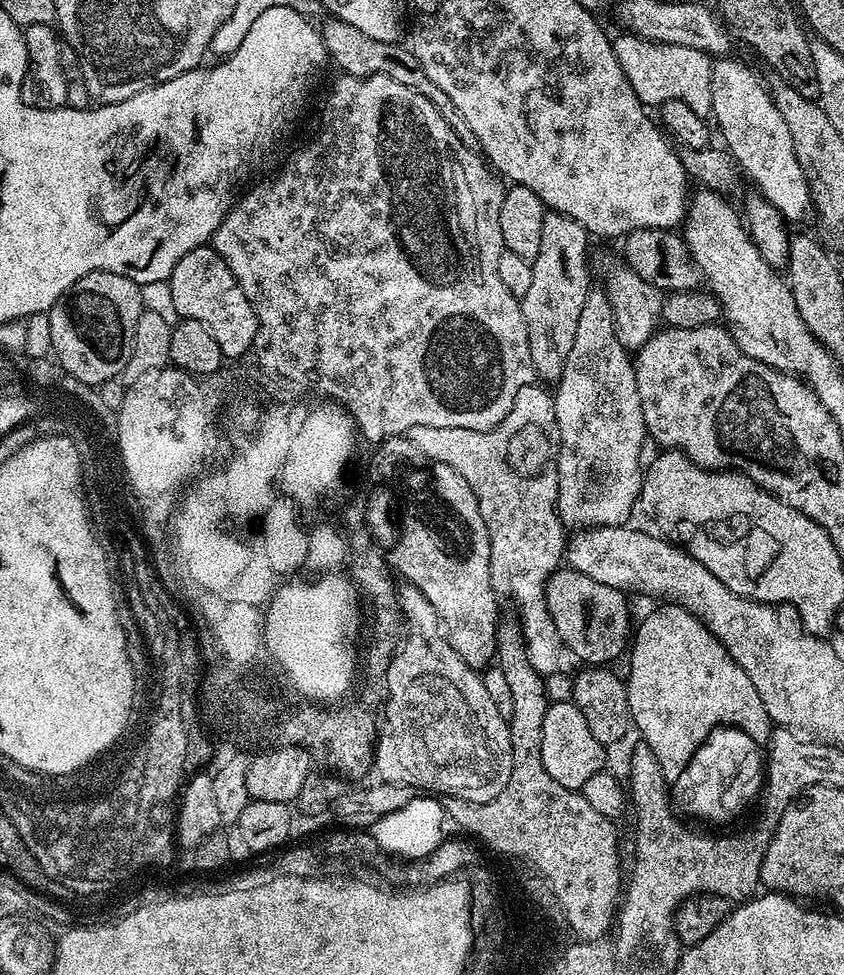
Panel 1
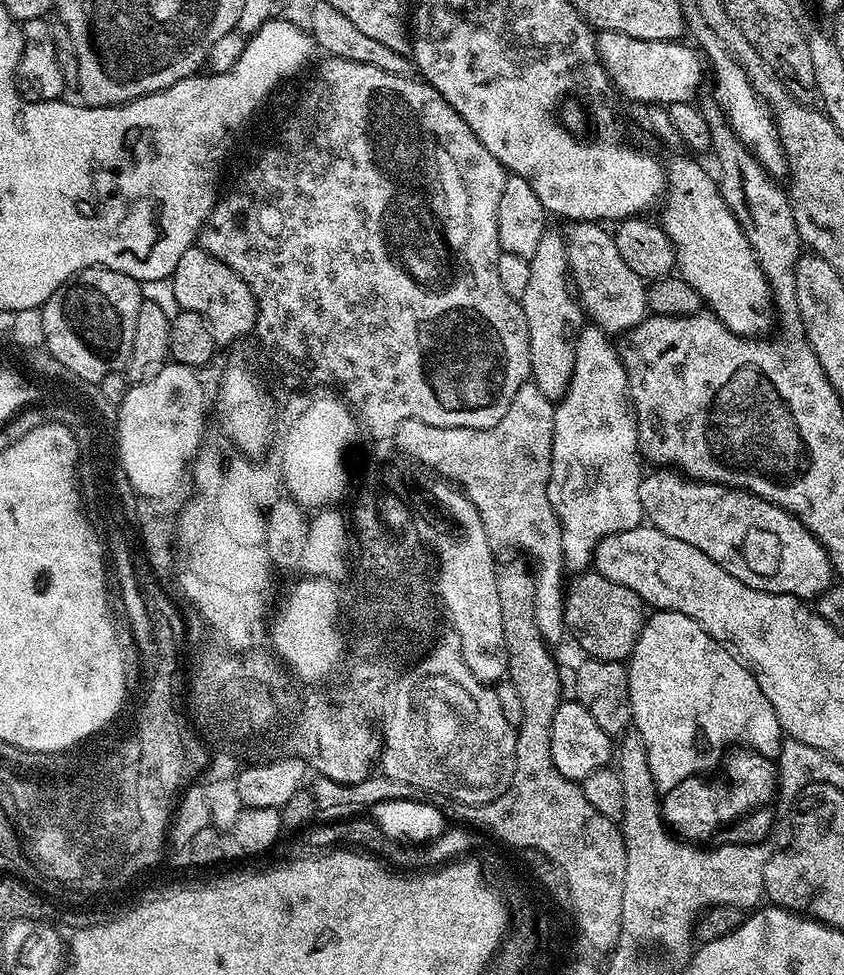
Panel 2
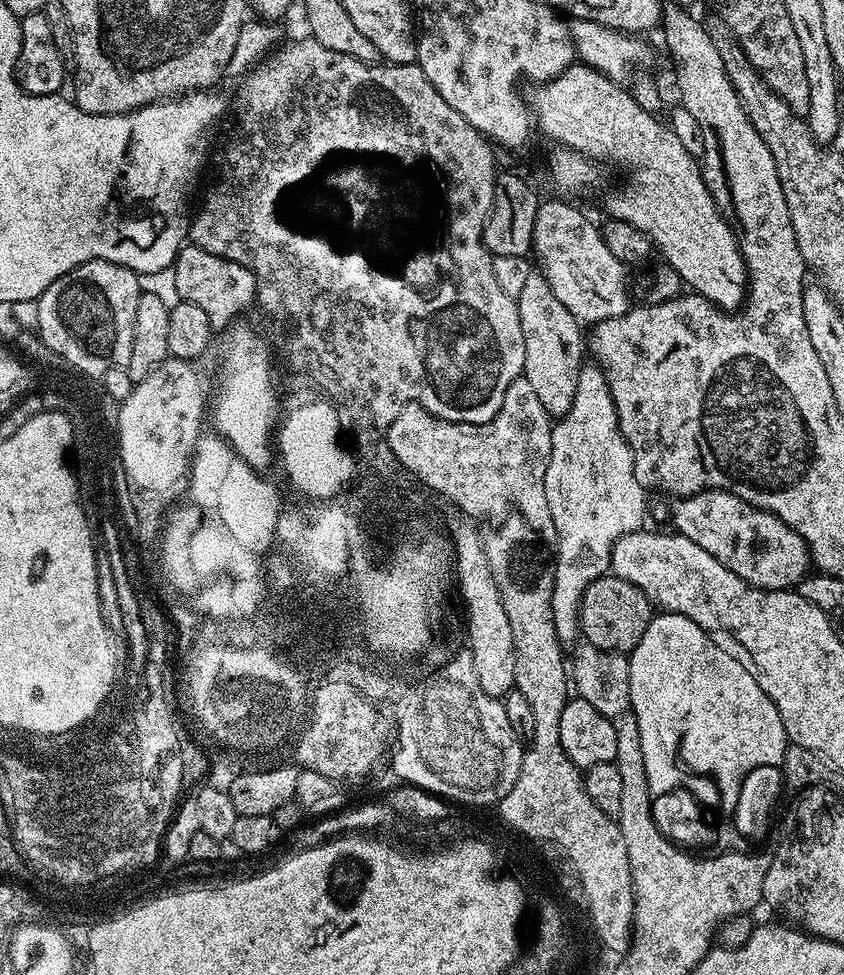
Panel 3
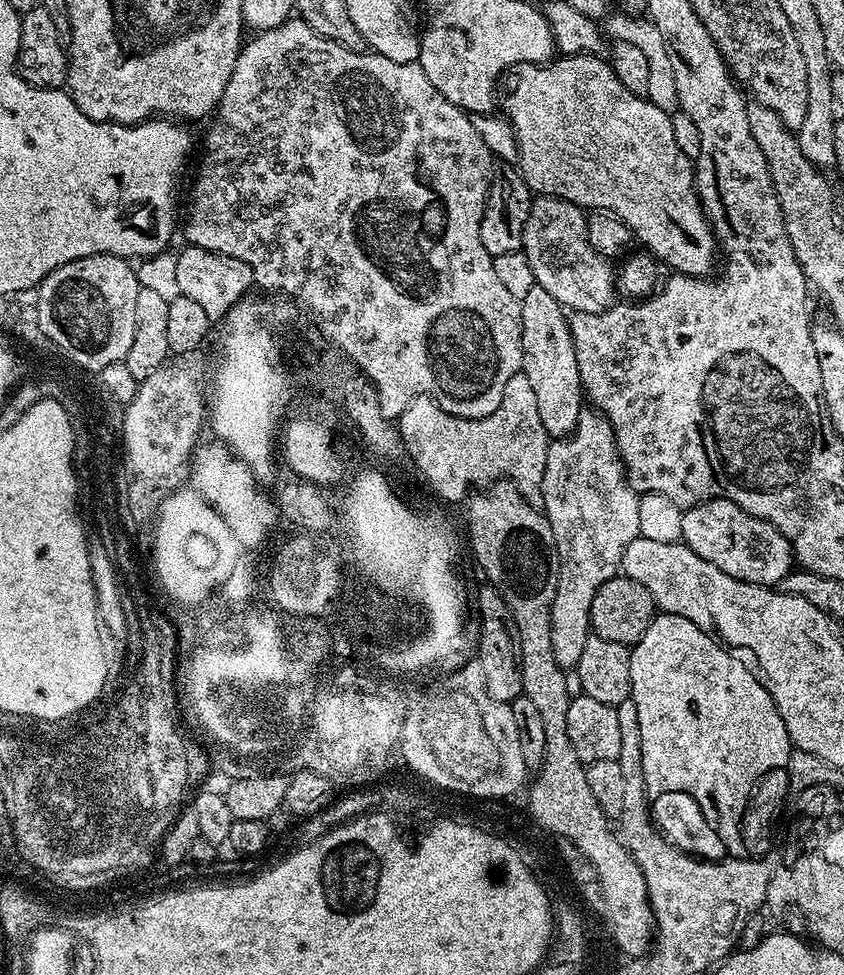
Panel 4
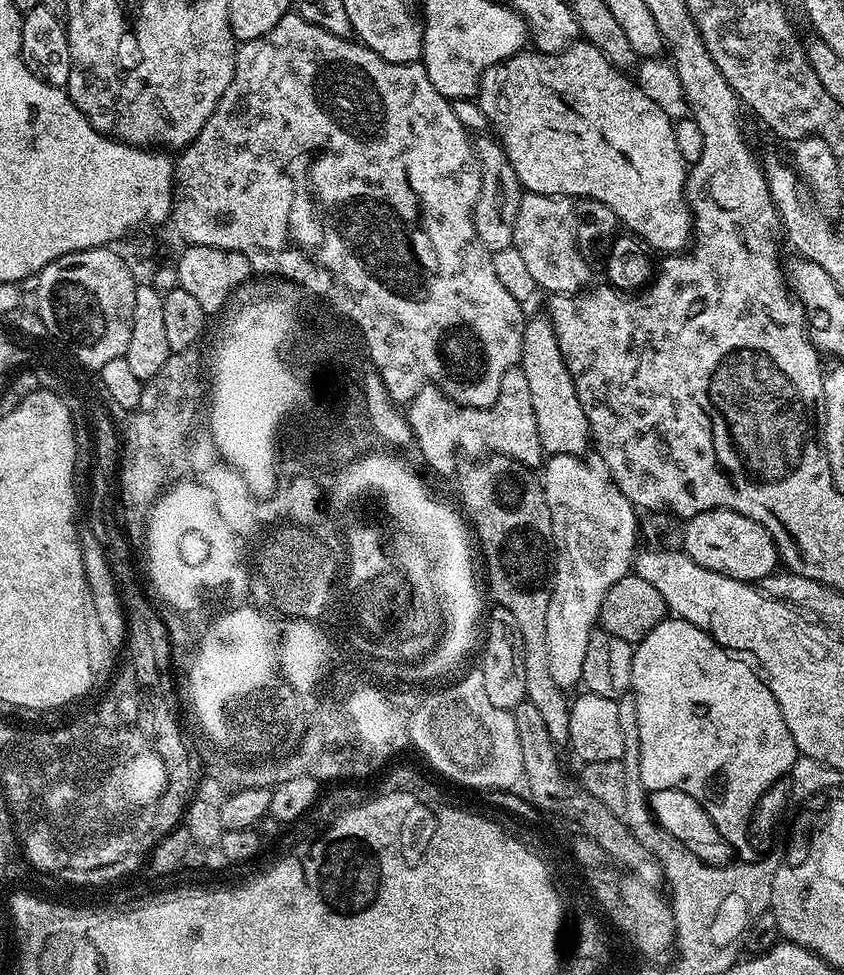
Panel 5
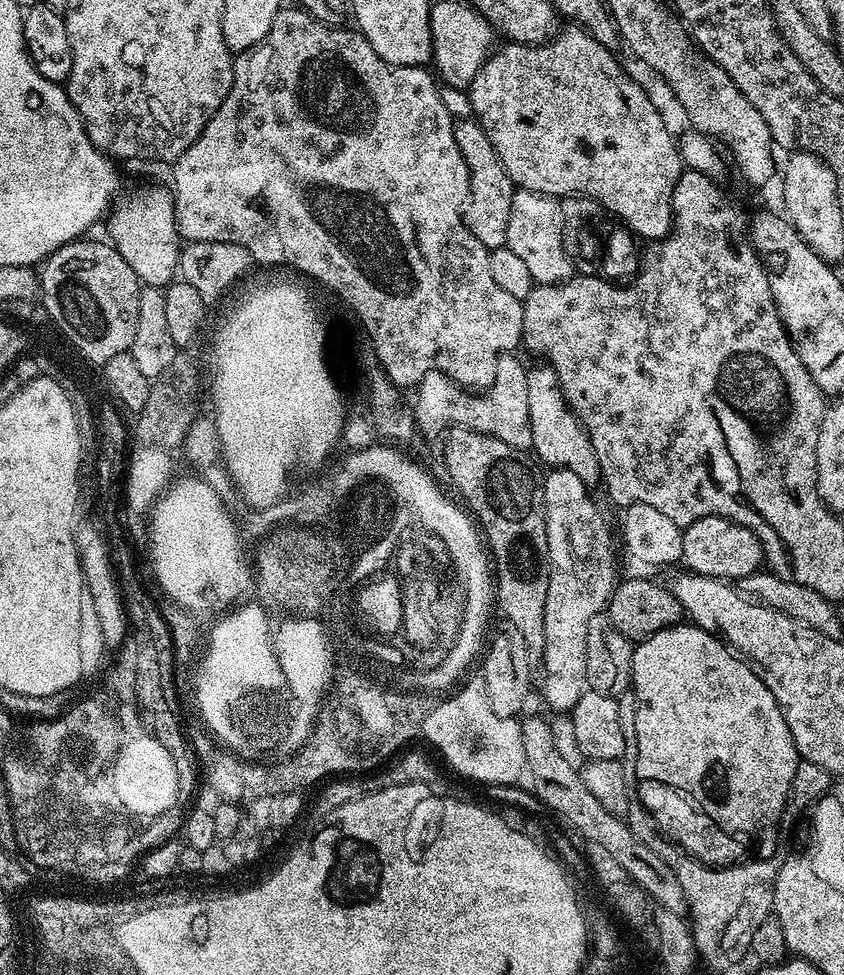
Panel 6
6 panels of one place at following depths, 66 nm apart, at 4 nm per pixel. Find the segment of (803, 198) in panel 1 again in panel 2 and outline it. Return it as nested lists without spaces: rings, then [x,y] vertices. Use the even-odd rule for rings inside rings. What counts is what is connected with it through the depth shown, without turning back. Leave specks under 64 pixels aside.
[[[723,52],[705,53],[705,61],[714,82],[714,96],[717,107],[723,112],[726,121],[734,130],[737,138],[755,155],[765,172],[774,178],[785,177],[788,173],[784,150],[779,140],[779,134],[774,124],[774,117],[769,107],[762,103],[762,99],[753,90],[747,75],[740,65],[734,62],[730,55]]]

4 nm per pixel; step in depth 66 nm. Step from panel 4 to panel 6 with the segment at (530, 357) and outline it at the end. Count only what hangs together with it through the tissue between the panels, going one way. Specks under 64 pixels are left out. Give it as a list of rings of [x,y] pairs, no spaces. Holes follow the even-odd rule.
[[[536,362],[536,365],[531,365],[528,368],[526,406],[530,406],[528,417],[530,418],[530,438],[532,439],[531,451],[534,453],[535,459],[541,465],[548,464],[549,469],[565,468],[570,470],[574,474],[578,474],[578,478],[582,478],[585,484],[589,486],[595,486],[596,483],[599,485],[602,477],[600,475],[600,463],[594,454],[594,446],[582,426],[582,422],[574,415],[571,406],[566,402],[564,392],[561,390],[556,377],[556,371],[547,362]]]

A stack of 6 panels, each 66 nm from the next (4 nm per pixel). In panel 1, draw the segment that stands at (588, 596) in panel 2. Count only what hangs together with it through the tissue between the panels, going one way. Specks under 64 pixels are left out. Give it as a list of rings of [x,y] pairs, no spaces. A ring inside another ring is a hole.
[[[561,566],[553,572],[544,587],[546,606],[550,610],[550,618],[554,618],[554,630],[558,630],[558,638],[565,649],[568,648],[581,660],[584,666],[608,666],[620,655],[625,655],[634,632],[632,612],[628,609],[629,597],[614,586],[605,586],[603,582],[594,582],[586,574],[567,566]]]

